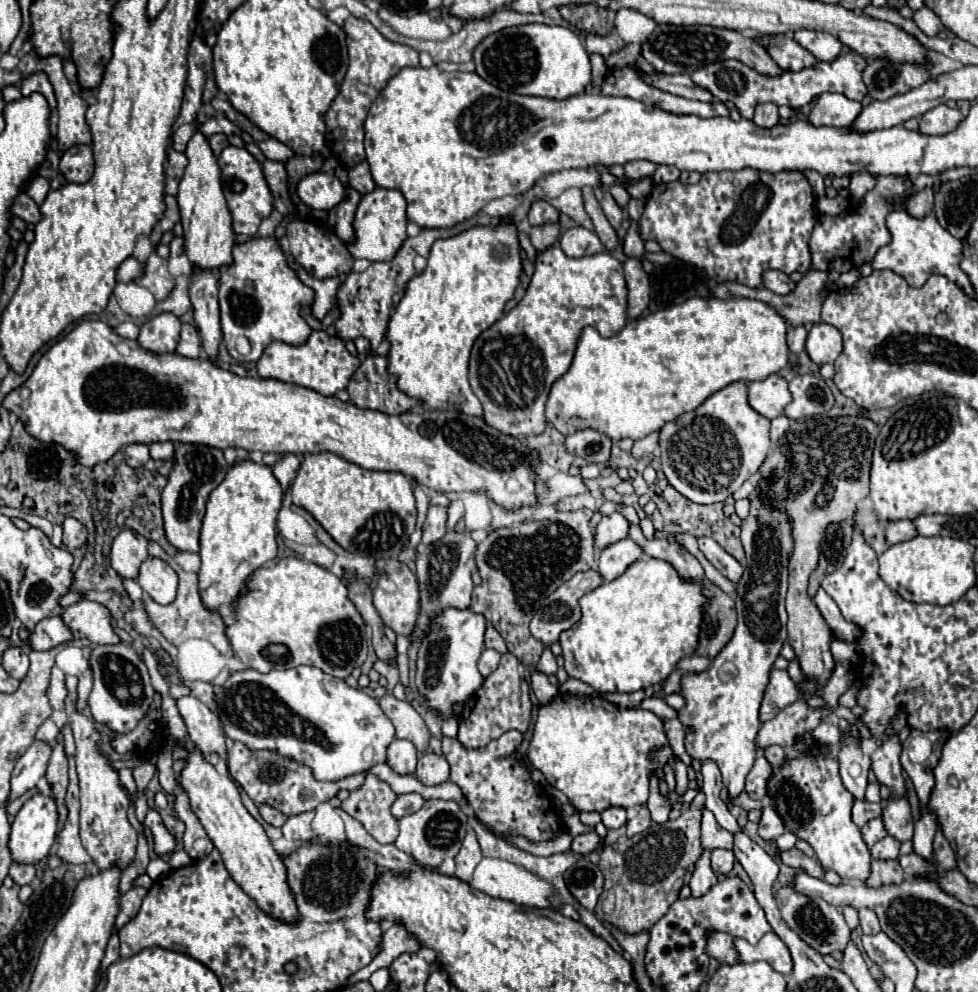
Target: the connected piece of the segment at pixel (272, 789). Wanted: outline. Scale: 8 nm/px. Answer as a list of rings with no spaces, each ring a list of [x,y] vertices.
[[[235,743],[233,749],[229,751],[229,773],[257,805],[267,803],[267,805],[273,805],[273,807],[281,807],[279,803],[285,801],[285,805],[287,805],[285,813],[287,813],[287,809],[291,811],[287,815],[311,811],[319,803],[335,797],[339,789],[355,791],[357,787],[361,787],[363,777],[365,777],[365,773],[359,773],[359,775],[353,775],[353,777],[345,777],[341,781],[317,781],[309,767],[299,765],[299,763],[287,759],[287,757],[281,757],[279,753],[251,751],[243,743]]]

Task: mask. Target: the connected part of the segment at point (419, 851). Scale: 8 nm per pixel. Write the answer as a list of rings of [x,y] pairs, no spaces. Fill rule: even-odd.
[[[429,799],[417,813],[399,819],[399,837],[395,839],[395,847],[405,851],[425,867],[439,867],[443,859],[455,857],[459,853],[465,831],[467,831],[467,815],[455,801]]]

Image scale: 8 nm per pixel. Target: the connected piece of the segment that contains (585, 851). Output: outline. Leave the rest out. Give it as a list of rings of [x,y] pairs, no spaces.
[[[595,831],[591,833],[585,833],[585,835],[579,835],[573,839],[573,845],[571,845],[571,851],[573,853],[579,853],[579,855],[589,855],[591,851],[597,849],[597,843],[599,843],[599,837]]]

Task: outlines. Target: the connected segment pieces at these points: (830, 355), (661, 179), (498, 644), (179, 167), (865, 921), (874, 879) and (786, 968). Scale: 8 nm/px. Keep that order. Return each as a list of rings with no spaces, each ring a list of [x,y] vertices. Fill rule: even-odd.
[[[823,321],[811,325],[807,335],[807,355],[817,365],[833,363],[841,353],[841,333],[833,325],[827,325]]]
[[[659,165],[655,175],[653,175],[653,181],[655,183],[671,183],[671,181],[677,181],[679,179],[679,169],[677,167],[671,167],[671,165]]]
[[[489,625],[487,631],[485,631],[485,647],[491,647],[491,649],[495,649],[499,653],[505,653],[507,651],[503,637],[499,635],[499,631],[493,625]]]
[[[169,151],[167,155],[167,169],[165,169],[165,193],[167,195],[177,195],[177,185],[183,177],[183,171],[187,167],[187,157],[185,153],[177,153],[177,151]]]
[[[859,909],[859,925],[865,935],[873,935],[873,933],[881,931],[877,915],[871,909]]]
[[[871,861],[871,875],[867,879],[869,887],[881,887],[881,885],[899,885],[903,883],[905,875],[899,865],[899,861]]]
[[[773,931],[765,933],[757,945],[751,945],[743,939],[735,939],[735,947],[743,963],[767,961],[775,971],[783,975],[789,975],[793,969],[793,961],[791,961],[791,953],[787,945],[783,945],[783,941],[779,941],[779,937],[775,937]]]

